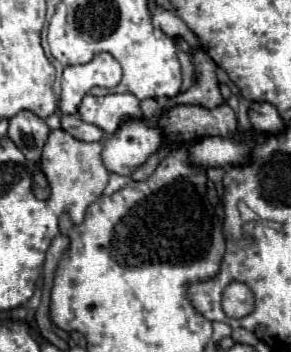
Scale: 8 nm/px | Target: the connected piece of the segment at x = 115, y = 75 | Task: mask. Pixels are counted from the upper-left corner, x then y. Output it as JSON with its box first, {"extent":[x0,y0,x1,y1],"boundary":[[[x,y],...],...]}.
{"extent":[59,53,121,115],"boundary":[[[101,53],[93,57],[89,63],[65,67],[63,71],[63,93],[59,111],[61,115],[75,115],[83,97],[95,85],[117,85],[121,81],[121,65],[109,55]]]}

